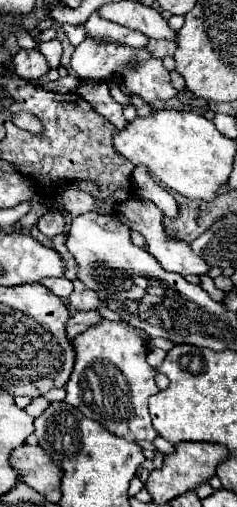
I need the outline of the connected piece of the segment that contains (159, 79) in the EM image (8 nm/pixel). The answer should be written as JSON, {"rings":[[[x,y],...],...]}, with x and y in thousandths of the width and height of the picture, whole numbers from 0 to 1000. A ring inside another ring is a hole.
{"rings":[[[359,75],[308,103],[300,134],[342,158],[460,158],[468,150],[502,146],[527,162],[544,185],[586,185],[620,205],[688,193],[730,193],[747,178],[713,162],[713,138],[688,130],[671,114],[646,114],[612,95],[570,99],[511,91],[494,83],[418,83],[392,75]]]}

